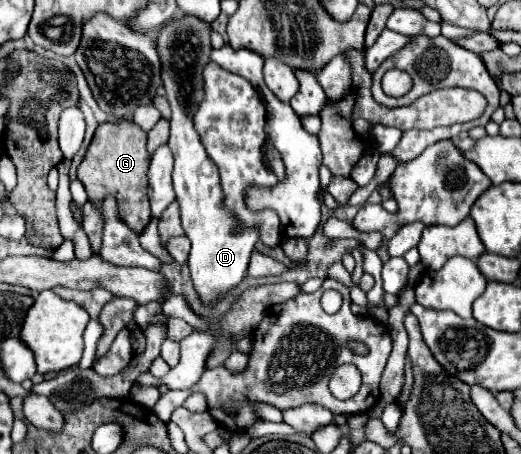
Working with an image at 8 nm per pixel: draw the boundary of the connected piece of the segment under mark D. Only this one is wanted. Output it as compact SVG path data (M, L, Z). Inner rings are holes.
M176 16L162 26L156 40L162 64L162 86L166 88L166 98L172 110L168 146L174 154L174 192L180 206L182 228L192 242L188 268L192 274L194 290L198 292L198 298L204 306L214 306L242 282L250 254L258 240L256 230L242 230L222 206L224 196L220 194L220 176L216 172L216 164L208 158L194 128L194 112L204 100L202 70L210 62L210 34L212 26L208 22L196 16ZM232 230L238 230L240 236L234 236Z

